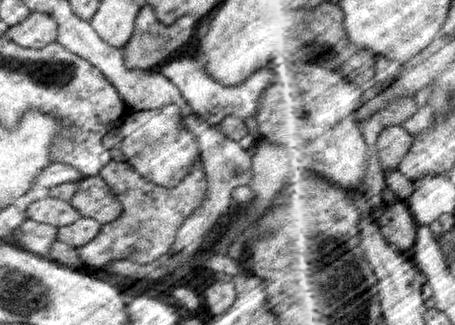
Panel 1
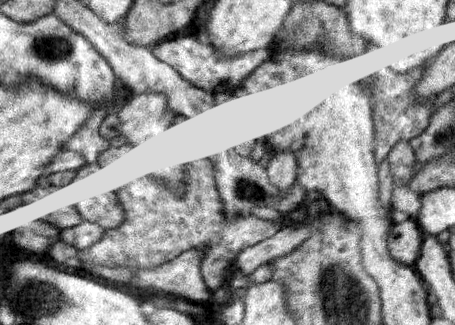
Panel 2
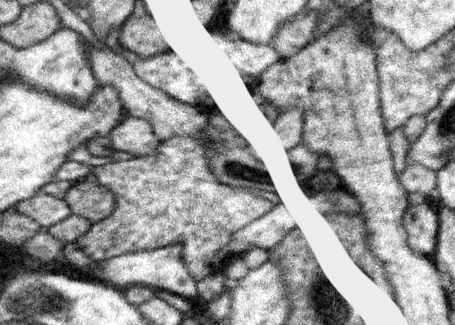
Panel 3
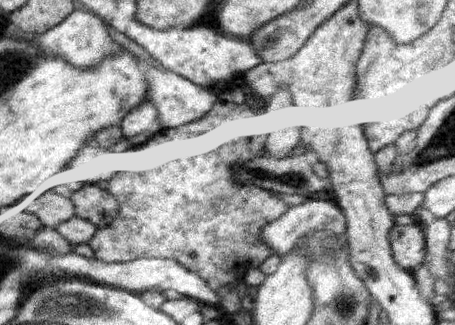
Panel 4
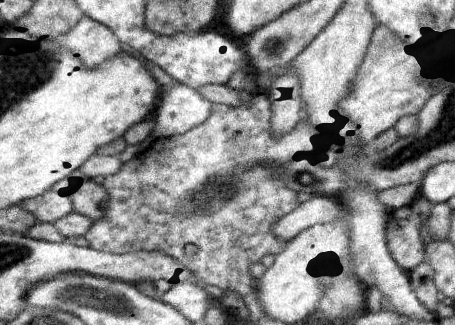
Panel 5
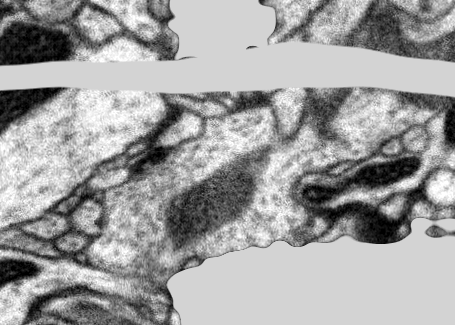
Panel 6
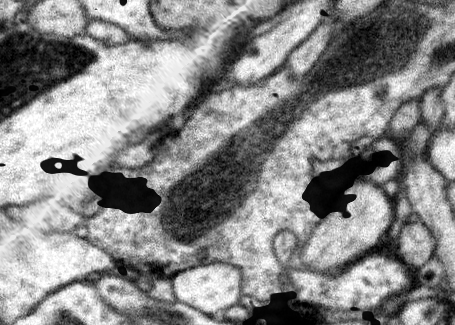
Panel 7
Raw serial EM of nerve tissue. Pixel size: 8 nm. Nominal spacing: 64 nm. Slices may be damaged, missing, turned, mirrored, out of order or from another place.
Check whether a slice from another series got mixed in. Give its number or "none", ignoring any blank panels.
none

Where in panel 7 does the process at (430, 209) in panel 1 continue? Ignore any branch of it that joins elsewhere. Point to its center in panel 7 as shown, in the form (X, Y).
(452, 150)

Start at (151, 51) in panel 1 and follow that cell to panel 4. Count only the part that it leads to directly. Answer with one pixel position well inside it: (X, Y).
(158, 7)

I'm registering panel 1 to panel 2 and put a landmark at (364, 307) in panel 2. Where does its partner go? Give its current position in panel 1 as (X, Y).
(361, 296)

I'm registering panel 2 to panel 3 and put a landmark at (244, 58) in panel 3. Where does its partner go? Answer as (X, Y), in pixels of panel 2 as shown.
(229, 57)

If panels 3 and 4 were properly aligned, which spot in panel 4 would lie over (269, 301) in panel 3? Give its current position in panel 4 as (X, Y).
(282, 307)

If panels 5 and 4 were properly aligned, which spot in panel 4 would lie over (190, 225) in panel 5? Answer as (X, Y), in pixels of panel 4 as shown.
(194, 236)

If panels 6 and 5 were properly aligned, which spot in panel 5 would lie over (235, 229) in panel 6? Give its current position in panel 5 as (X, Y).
(235, 219)

